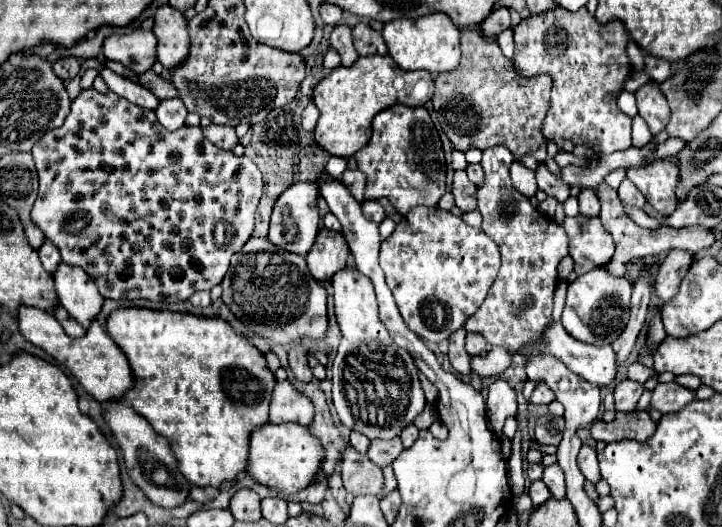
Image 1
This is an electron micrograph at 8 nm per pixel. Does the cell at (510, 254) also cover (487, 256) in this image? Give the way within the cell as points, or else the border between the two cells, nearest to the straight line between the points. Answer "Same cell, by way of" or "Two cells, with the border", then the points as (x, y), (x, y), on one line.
Two cells, with the border (463, 327), (465, 322), (487, 299), (489, 290), (497, 279), (501, 267), (499, 247), (481, 229)

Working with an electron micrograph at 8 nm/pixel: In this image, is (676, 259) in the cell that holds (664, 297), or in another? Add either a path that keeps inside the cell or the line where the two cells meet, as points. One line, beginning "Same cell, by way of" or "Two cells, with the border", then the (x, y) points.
Same cell, by way of (662, 275)

